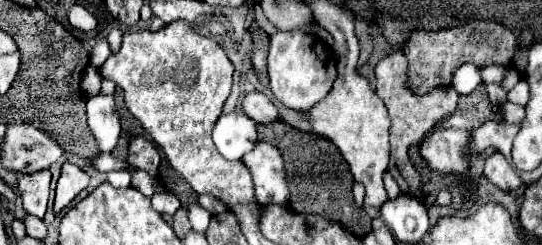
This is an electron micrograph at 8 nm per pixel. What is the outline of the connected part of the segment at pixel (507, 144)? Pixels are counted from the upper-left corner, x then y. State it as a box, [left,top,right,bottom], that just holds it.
[477,120,519,162]

